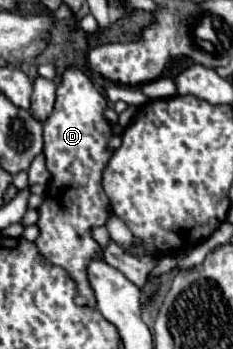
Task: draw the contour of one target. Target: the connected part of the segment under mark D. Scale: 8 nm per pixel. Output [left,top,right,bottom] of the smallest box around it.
[34,65,114,309]

